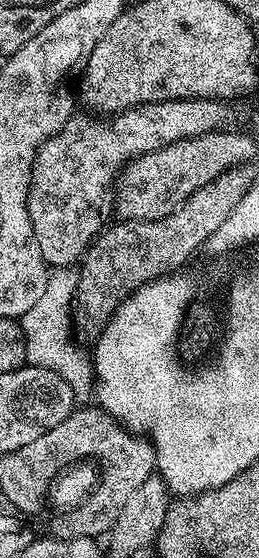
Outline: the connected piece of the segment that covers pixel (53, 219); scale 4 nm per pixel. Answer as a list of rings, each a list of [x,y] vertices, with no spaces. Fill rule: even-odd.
[[[195,97],[138,105],[135,109],[126,109],[109,119],[95,119],[90,115],[75,115],[67,119],[66,126],[55,137],[46,138],[46,142],[38,148],[34,160],[34,174],[30,176],[30,194],[26,200],[34,238],[47,266],[74,267],[87,255],[95,238],[107,228],[111,220],[109,217],[112,217],[114,186],[119,173],[131,161],[180,139],[225,130],[229,126],[226,124],[230,121],[230,108],[224,101]]]

